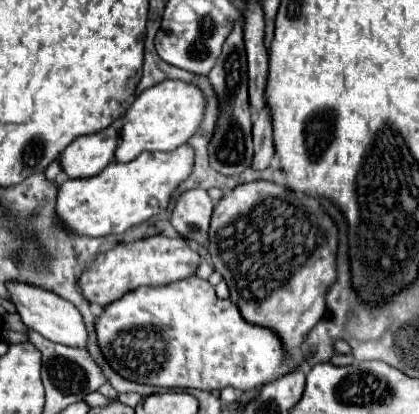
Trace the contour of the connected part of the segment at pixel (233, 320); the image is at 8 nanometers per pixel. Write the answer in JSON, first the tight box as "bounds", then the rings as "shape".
{"bounds":[95,276,301,392],"shape":[[[197,276],[157,288],[141,286],[125,294],[105,308],[103,316],[95,320],[95,328],[105,358],[123,378],[161,388],[177,386],[211,392],[231,386],[239,392],[249,392],[293,372],[301,364],[285,350],[283,340],[273,330],[247,322],[231,298],[217,298],[215,286]]]}

